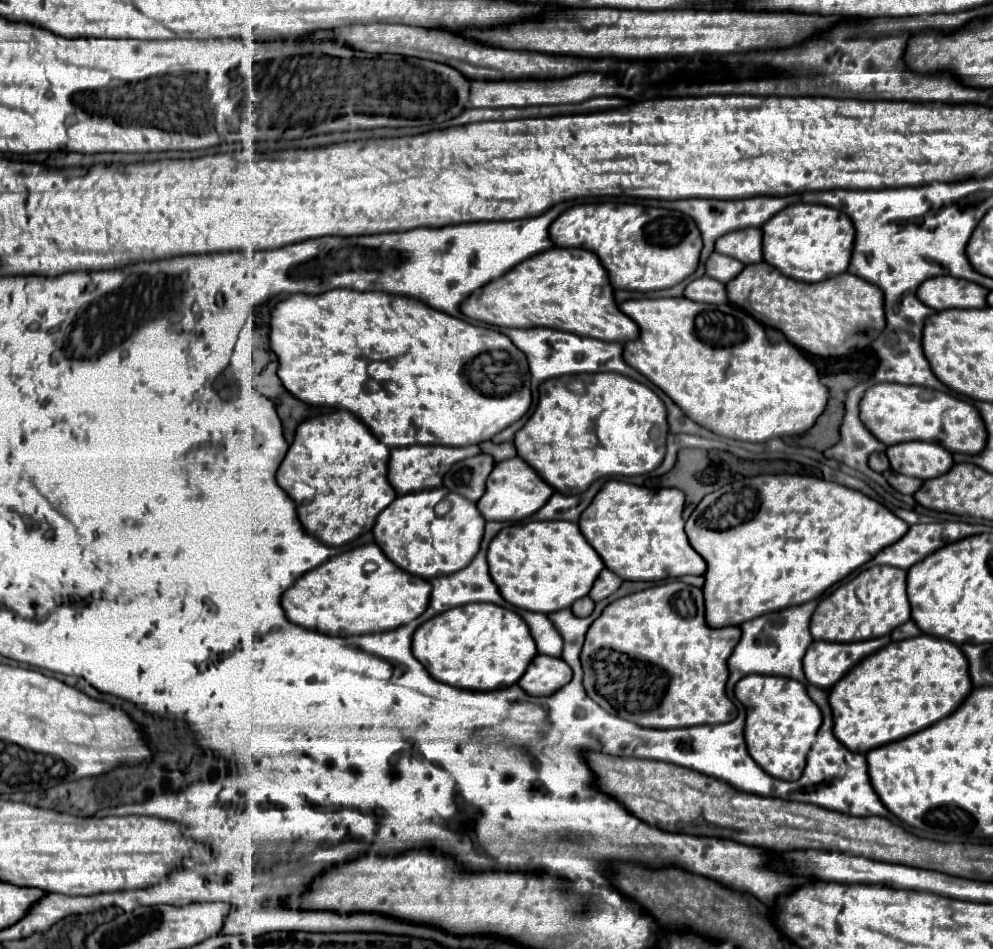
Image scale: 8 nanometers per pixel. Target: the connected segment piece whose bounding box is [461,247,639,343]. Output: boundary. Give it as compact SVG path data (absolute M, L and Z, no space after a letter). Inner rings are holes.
M553 247L525 259L503 277L489 281L481 289L475 289L461 303L461 313L469 319L495 327L551 327L583 337L619 335L595 337L617 343L627 343L639 337L637 325L619 311L607 271L603 271L597 255L583 249Z

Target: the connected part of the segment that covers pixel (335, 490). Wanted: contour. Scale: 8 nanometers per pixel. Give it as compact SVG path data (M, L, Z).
M334 410L307 419L297 427L295 441L279 465L277 483L295 501L303 529L329 547L341 547L371 531L377 515L397 497L395 489L387 481L387 463L389 447L383 447L383 443L379 443L371 431L363 427L363 421L351 415L351 411Z

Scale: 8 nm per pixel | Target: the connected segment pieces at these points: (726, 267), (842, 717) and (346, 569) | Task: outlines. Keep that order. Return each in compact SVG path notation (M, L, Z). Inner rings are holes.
M713 253L705 261L705 275L721 283L729 283L735 275L739 275L741 269L743 265L737 259L729 259L727 255L721 255L721 253Z
M931 635L889 643L875 655L869 655L855 665L843 679L839 679L839 683L835 683L835 687L831 687L829 703L833 709L833 733L849 751L865 755L875 747L905 739L951 715L951 711L955 711L969 695L969 691L971 679L967 675L967 659L963 659L963 653L955 643Z
M369 543L335 555L303 575L283 593L281 605L287 619L295 625L333 637L349 637L389 631L417 619L427 609L429 595L429 581L407 575L407 571L395 567L375 543Z

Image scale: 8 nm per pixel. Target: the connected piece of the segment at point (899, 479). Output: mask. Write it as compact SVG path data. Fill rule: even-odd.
M885 471L883 473L883 477L889 481L889 485L895 489L895 491L899 491L899 493L905 493L905 495L913 495L919 487L921 487L921 479L917 479L917 477L907 477L907 475L899 475L899 473L895 473L895 471Z

